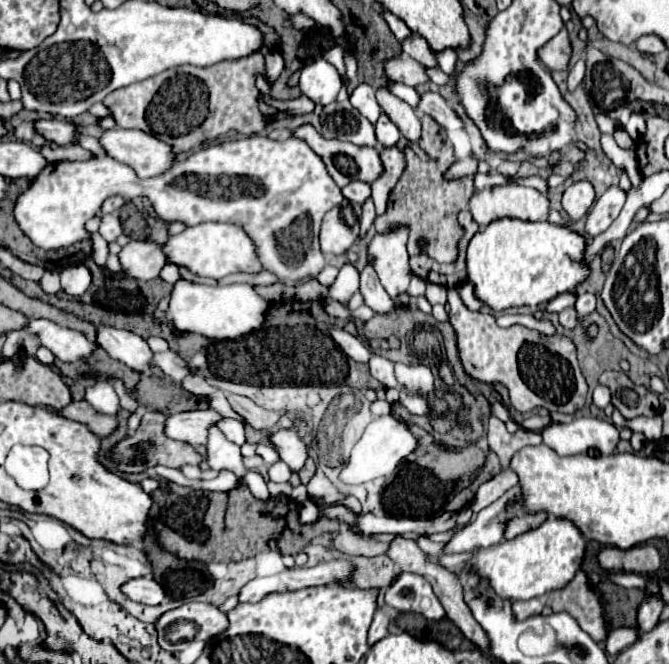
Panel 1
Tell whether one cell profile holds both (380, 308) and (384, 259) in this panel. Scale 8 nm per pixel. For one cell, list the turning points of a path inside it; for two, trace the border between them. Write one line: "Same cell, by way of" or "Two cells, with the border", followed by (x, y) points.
Two cells, with the border (371, 262), (384, 289), (389, 293), (389, 296), (395, 299)

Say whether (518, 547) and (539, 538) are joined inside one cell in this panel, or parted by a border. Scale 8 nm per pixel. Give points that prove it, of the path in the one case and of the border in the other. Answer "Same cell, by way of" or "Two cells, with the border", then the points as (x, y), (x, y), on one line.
Same cell, by way of (528, 547)

